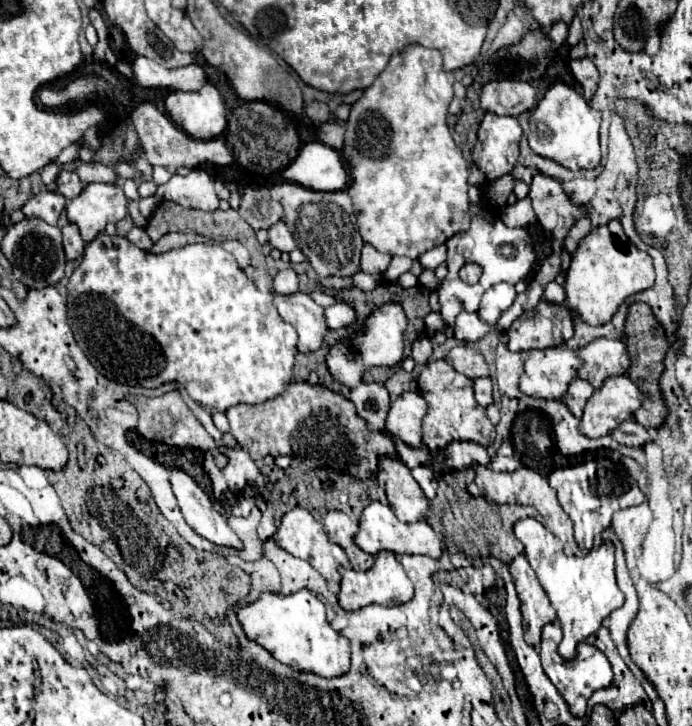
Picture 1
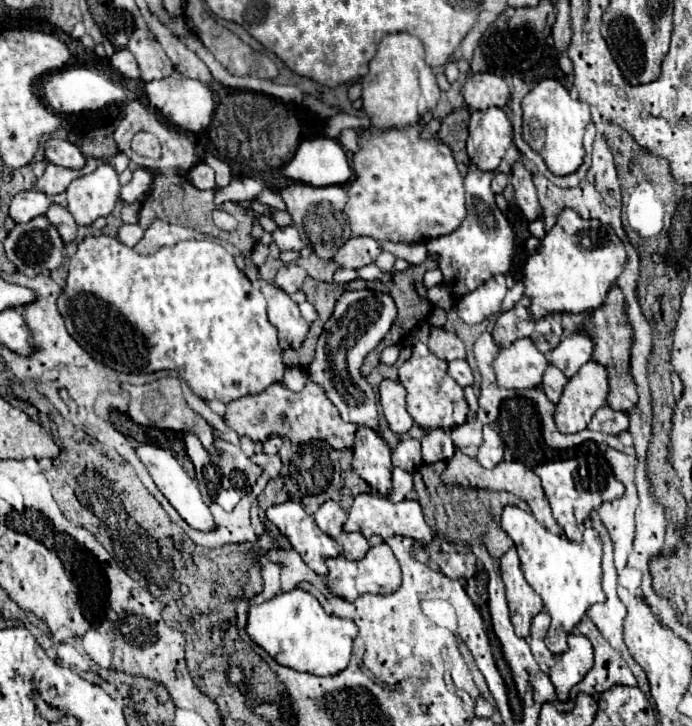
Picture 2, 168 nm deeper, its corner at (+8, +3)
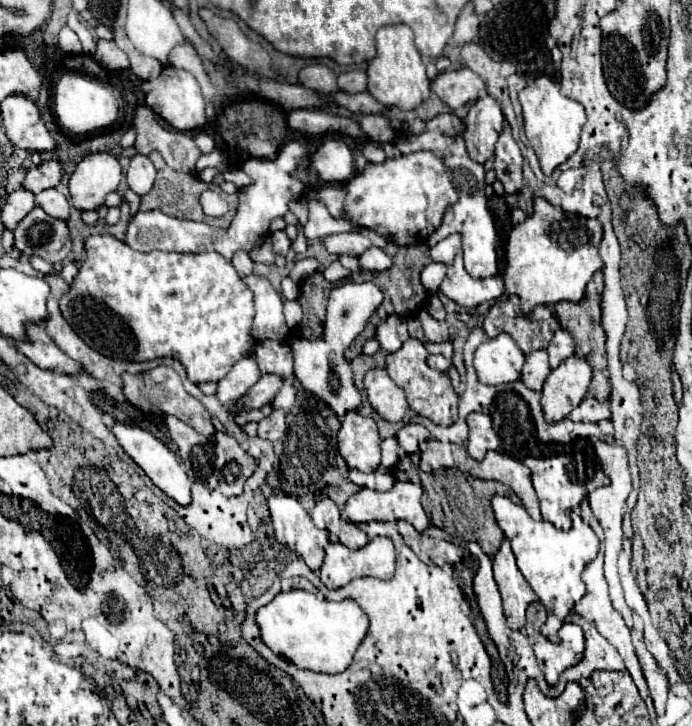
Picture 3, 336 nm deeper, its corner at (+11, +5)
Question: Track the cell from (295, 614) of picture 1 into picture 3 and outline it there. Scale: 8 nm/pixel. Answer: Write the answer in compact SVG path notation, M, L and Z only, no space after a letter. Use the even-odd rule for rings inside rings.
M287 591L273 597L271 603L261 607L255 615L261 631L261 641L283 659L289 659L299 669L319 673L341 673L349 667L355 649L367 633L369 619L361 607L351 601L317 599L309 591Z

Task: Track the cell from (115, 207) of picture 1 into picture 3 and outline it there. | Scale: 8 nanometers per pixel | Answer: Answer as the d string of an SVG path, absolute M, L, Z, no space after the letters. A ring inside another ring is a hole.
M109 153L87 155L77 163L69 179L71 203L79 211L95 211L105 203L107 193L117 191L121 181L121 165Z

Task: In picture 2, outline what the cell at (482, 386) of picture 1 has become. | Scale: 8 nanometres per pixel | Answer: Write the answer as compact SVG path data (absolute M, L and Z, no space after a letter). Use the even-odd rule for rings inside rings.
M454 359L454 361L448 361L448 375L460 385L460 387L466 387L466 385L472 385L474 383L474 375L468 367L468 363L464 359Z

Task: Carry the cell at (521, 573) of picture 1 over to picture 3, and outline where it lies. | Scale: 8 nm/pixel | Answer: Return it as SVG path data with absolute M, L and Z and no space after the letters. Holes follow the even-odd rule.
M505 539L497 555L493 557L493 573L503 597L503 611L511 629L525 627L525 611L527 607L537 601L531 585L525 581L523 573L515 563L515 555L511 551L509 541Z

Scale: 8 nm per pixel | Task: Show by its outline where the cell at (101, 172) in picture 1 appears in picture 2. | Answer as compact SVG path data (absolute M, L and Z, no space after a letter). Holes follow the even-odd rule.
M50 139L50 141L46 141L44 143L44 155L50 163L60 165L60 167L80 169L86 163L86 157L68 139Z

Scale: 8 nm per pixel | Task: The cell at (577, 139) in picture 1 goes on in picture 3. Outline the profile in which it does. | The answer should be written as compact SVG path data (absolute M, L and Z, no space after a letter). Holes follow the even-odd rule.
M537 77L531 81L521 93L519 101L523 107L523 119L525 119L525 135L535 149L543 173L549 177L561 163L565 163L579 145L579 135L585 125L585 109L581 103L561 95L559 85L553 83L549 77Z

